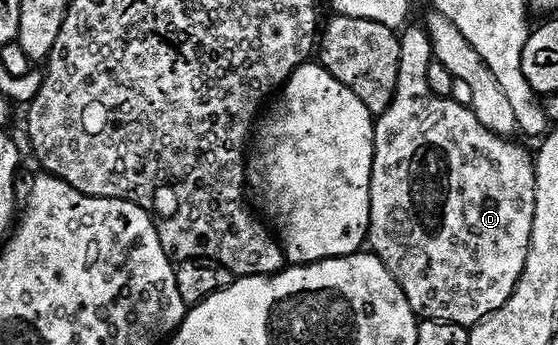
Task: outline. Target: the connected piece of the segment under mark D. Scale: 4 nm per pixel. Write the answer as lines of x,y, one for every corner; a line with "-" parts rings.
409,25
400,32
401,52
399,53
399,85
393,98
393,104
376,120
373,128
373,180
371,189
374,200
384,197
389,203
401,203
401,207
381,207
374,205
369,218
368,246
372,254
381,260
381,264
389,270
391,277
403,289
411,309
418,320
434,319
440,323
454,323
470,329
482,323
488,315
493,315
515,293
519,285
519,277
523,277
523,269
527,265
527,253
531,249
531,233
535,225
535,193
537,192
537,165
532,154
528,155
519,144
508,138
491,133
483,125
479,125
479,117
475,117
472,107
464,107
454,103
452,98
441,99
431,93
427,81
427,69
435,62
433,46
429,40
428,30
424,26

